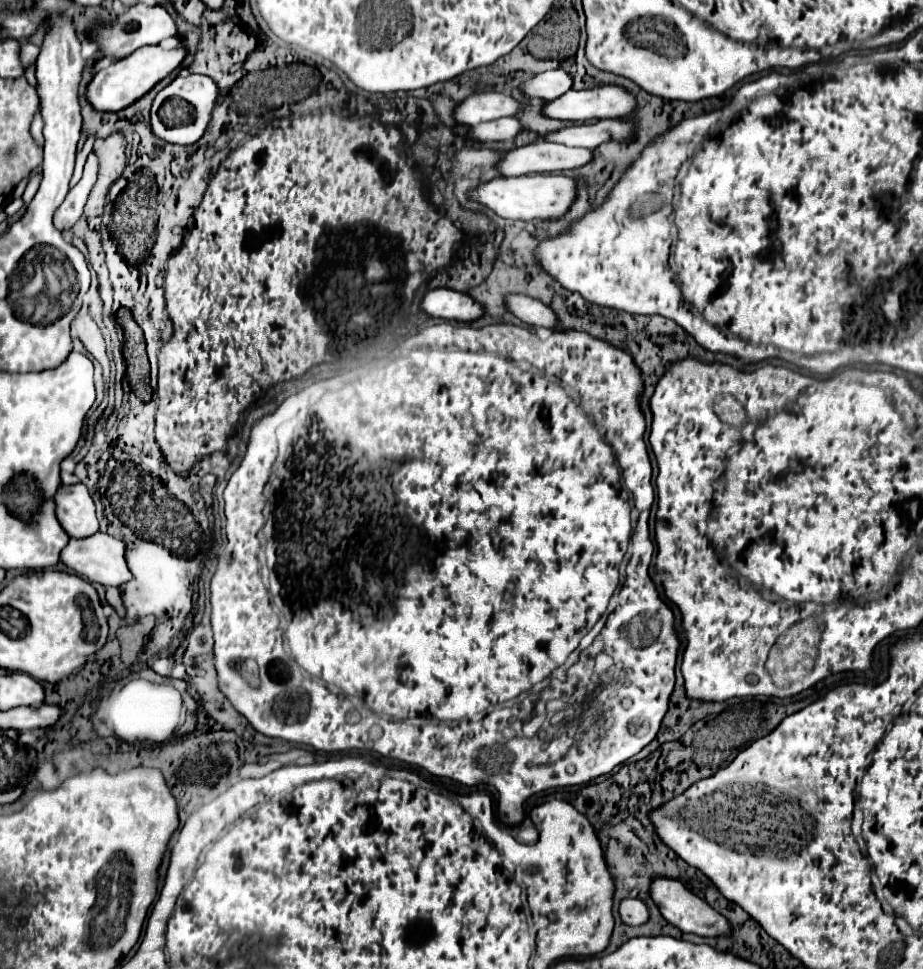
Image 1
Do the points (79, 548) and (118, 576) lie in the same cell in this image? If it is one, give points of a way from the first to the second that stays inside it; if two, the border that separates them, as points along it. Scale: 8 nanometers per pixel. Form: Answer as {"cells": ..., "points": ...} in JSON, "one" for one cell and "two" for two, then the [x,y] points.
{"cells":"one","points":[[99,558]]}

